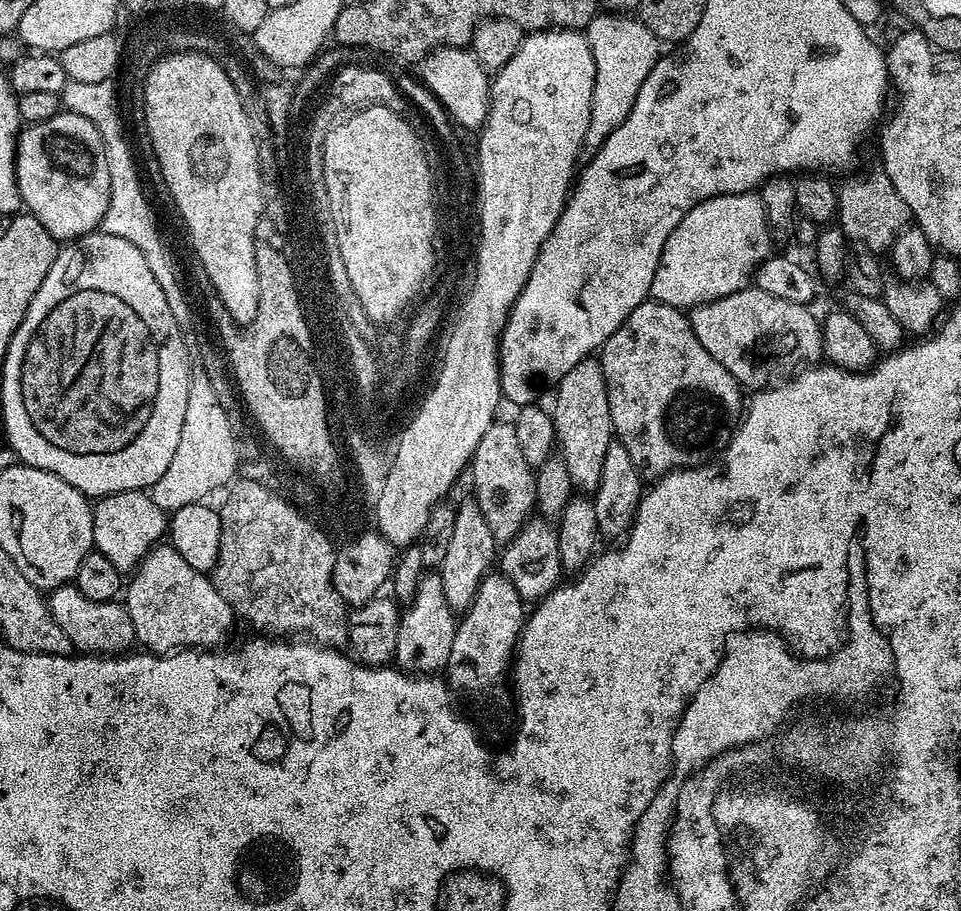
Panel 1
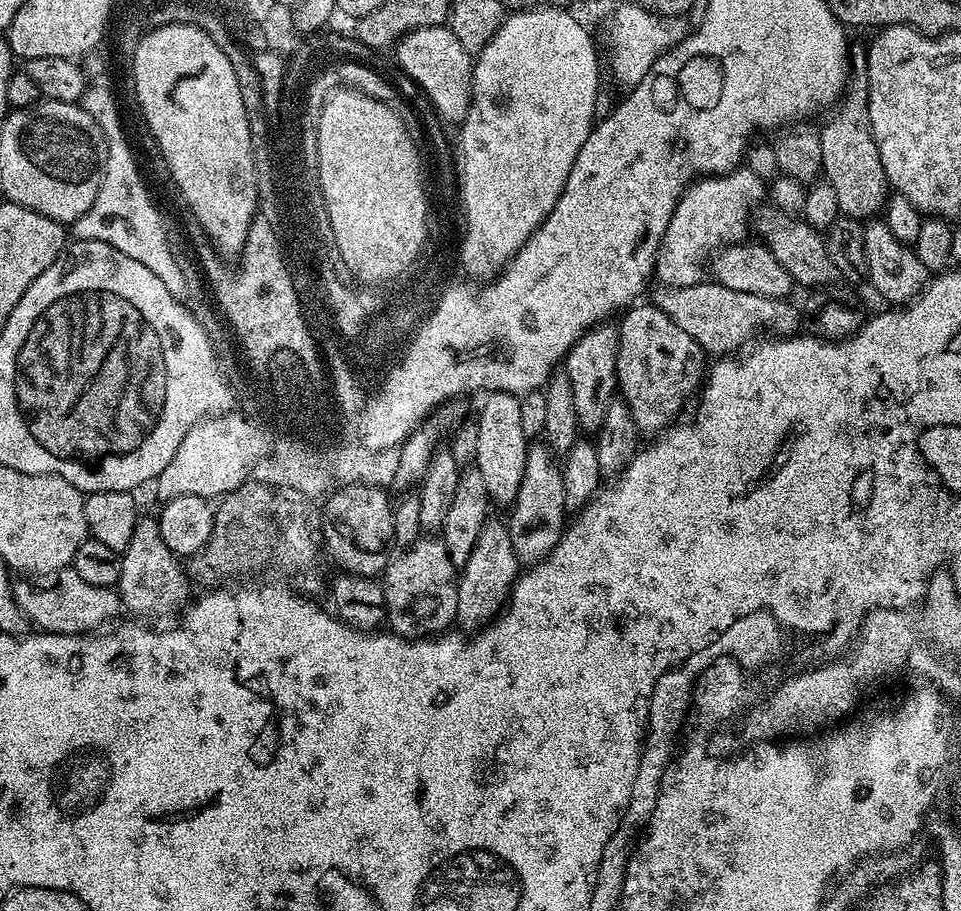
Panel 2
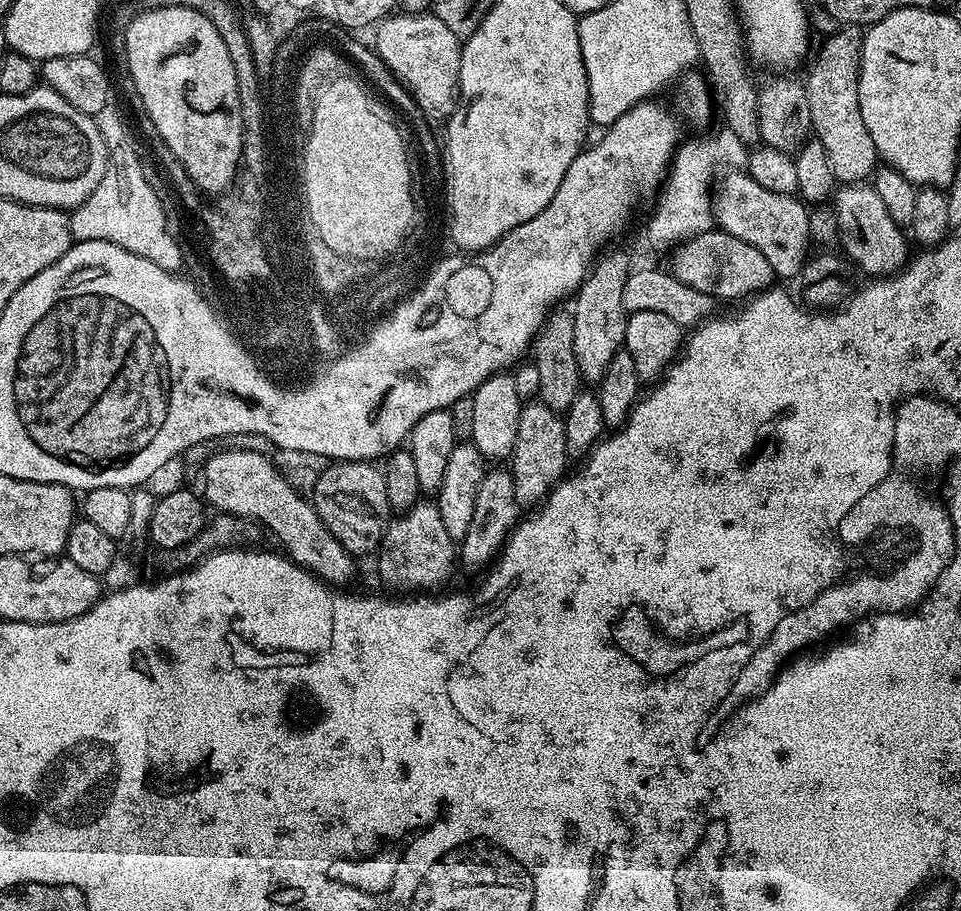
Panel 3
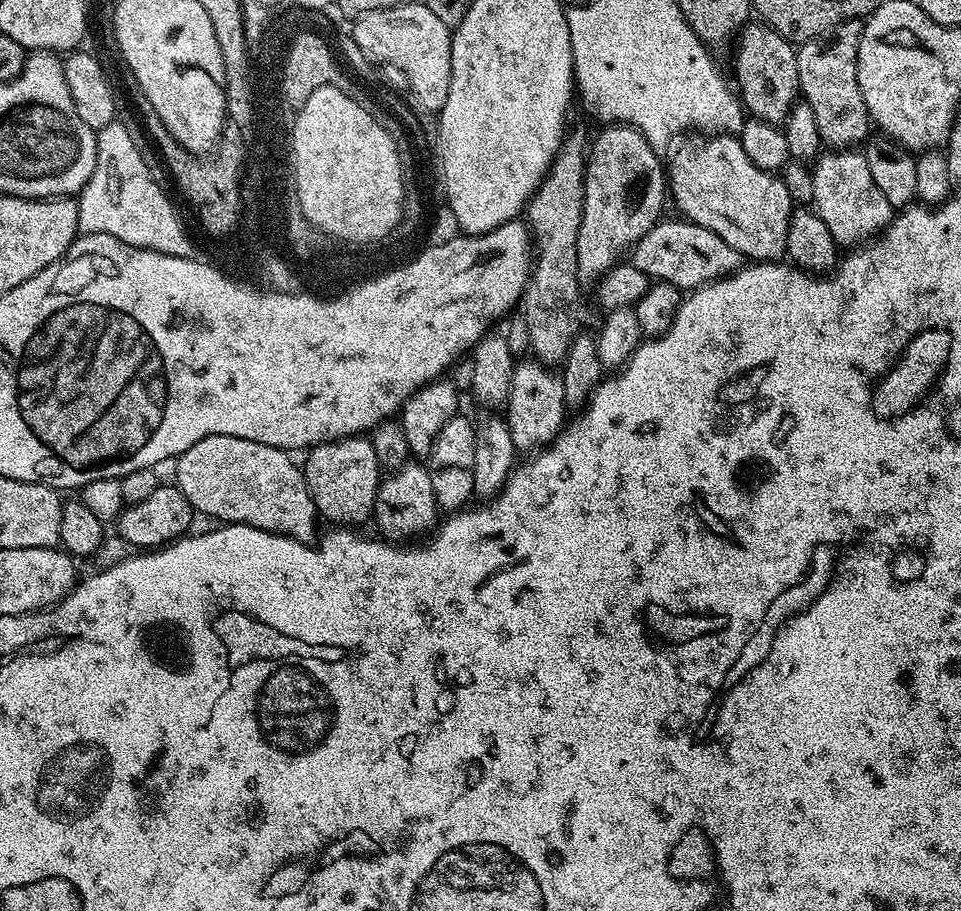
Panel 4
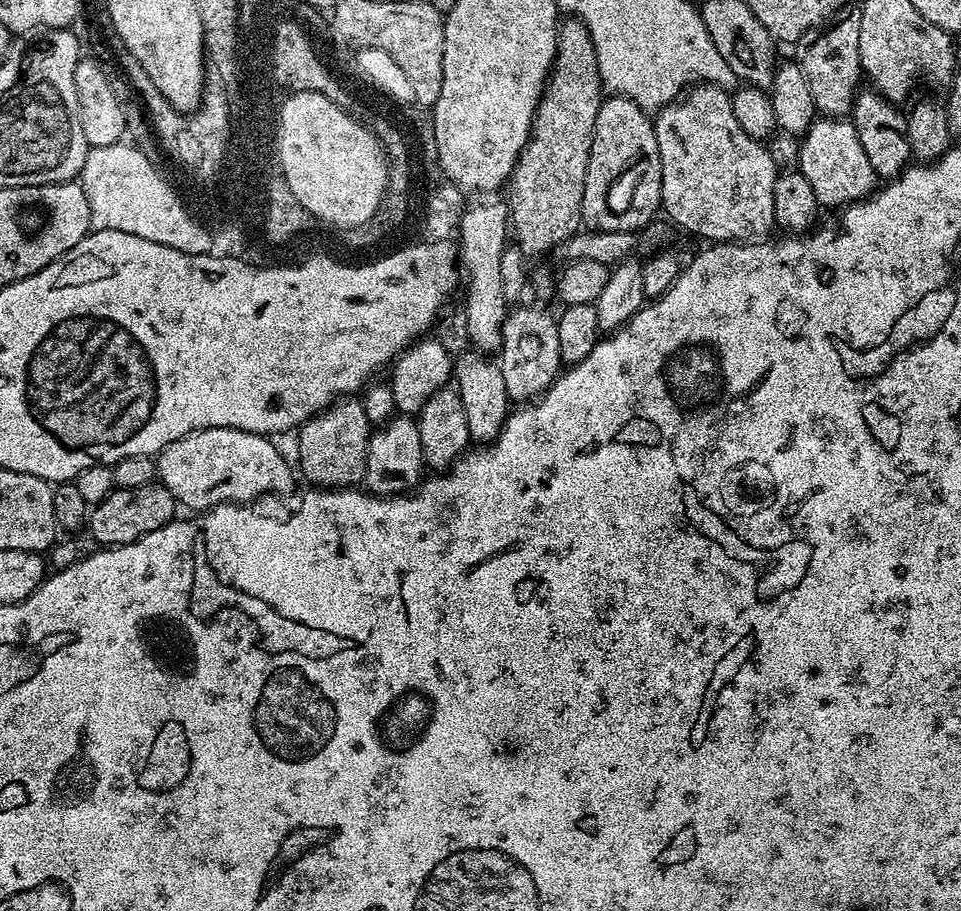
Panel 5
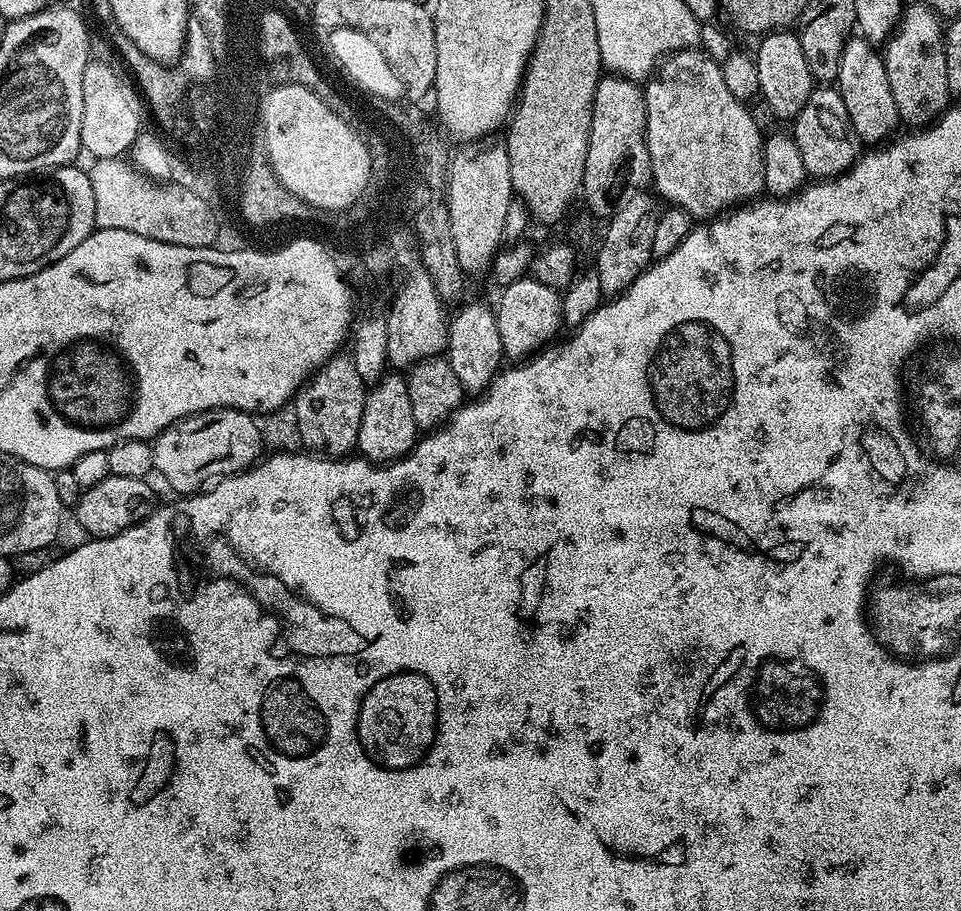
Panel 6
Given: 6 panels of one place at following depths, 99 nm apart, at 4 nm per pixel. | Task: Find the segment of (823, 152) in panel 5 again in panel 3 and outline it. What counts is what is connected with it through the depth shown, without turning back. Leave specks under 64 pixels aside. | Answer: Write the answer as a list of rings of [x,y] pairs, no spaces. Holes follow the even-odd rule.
[[[861,182],[837,187],[834,193],[834,209],[839,228],[838,240],[841,245],[844,243],[843,255],[857,269],[860,267],[862,271],[869,272],[869,277],[883,278],[901,271],[908,263],[910,251],[908,252],[909,241],[906,239],[905,229],[896,224],[894,218],[890,218],[882,198],[871,183]]]

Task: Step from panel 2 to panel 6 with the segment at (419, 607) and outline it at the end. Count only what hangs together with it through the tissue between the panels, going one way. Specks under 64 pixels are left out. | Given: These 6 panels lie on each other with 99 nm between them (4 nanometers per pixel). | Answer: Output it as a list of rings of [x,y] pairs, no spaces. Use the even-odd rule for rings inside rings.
[[[389,371],[377,384],[367,389],[366,406],[362,410],[362,426],[358,426],[356,448],[359,455],[373,464],[390,464],[407,456],[416,445],[418,429],[414,410],[410,407],[408,381],[399,371]]]

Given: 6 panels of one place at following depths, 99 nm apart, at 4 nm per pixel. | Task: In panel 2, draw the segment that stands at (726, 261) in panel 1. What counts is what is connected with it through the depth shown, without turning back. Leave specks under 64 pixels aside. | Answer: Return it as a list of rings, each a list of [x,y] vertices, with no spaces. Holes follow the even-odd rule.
[[[746,166],[724,176],[706,176],[689,184],[656,252],[655,279],[669,288],[701,283],[706,276],[709,257],[727,245],[741,243],[747,237],[744,235],[750,232],[750,217],[761,203],[759,200],[764,200],[765,196],[765,180],[758,178],[758,174]]]

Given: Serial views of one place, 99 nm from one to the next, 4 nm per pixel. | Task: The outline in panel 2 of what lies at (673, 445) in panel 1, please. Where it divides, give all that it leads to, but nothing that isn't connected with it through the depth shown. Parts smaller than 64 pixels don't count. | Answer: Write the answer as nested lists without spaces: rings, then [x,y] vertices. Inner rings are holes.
[[[651,302],[637,303],[629,307],[623,316],[624,321],[619,321],[618,324],[620,329],[618,370],[616,371],[618,392],[626,402],[626,406],[630,406],[630,414],[634,414],[636,429],[641,434],[648,434],[648,432],[659,434],[679,417],[676,415],[683,410],[684,403],[691,396],[693,399],[699,393],[706,379],[706,363],[704,364],[706,353],[698,346],[698,342],[694,342],[694,338],[690,338],[690,334],[686,334],[686,330],[682,330]]]

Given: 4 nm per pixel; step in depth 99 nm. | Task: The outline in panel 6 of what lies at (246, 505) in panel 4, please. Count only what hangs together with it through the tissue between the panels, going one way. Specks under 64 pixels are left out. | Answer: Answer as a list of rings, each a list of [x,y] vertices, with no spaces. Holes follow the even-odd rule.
[[[212,408],[208,412],[196,412],[192,416],[187,416],[181,420],[175,420],[173,424],[166,430],[162,430],[156,435],[156,439],[151,441],[152,449],[154,450],[154,472],[158,477],[161,476],[170,487],[176,491],[181,497],[190,496],[198,492],[205,491],[209,486],[215,485],[216,481],[225,476],[235,476],[241,472],[247,472],[253,464],[261,459],[262,451],[260,447],[263,446],[264,440],[260,437],[260,428],[256,425],[257,417],[251,412],[242,412],[234,410],[233,408]]]

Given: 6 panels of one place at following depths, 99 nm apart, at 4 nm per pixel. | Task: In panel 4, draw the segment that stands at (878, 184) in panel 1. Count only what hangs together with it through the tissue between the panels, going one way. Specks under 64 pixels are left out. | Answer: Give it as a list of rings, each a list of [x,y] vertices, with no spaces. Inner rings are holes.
[[[843,20],[838,26],[799,45],[798,82],[803,103],[814,109],[821,145],[832,150],[852,150],[869,139],[870,121],[862,90],[858,90],[858,46],[864,20]]]

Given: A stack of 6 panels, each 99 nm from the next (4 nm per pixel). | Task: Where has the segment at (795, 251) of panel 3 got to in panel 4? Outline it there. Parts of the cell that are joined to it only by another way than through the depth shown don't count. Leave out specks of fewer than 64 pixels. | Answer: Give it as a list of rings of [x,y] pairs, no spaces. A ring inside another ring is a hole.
[[[712,134],[705,138],[703,135],[693,135],[693,140],[681,139],[681,144],[672,152],[672,162],[668,164],[668,180],[670,183],[670,196],[676,199],[676,204],[680,207],[679,212],[683,219],[690,220],[698,226],[707,226],[710,230],[714,230],[714,234],[718,234],[718,238],[722,238],[722,242],[734,246],[734,250],[738,250],[741,257],[747,258],[752,262],[776,262],[781,259],[788,251],[788,231],[790,230],[790,218],[794,207],[791,198],[790,190],[784,185],[783,180],[776,172],[767,172],[764,169],[759,169],[758,166],[750,160],[749,155],[743,150],[739,139],[732,134]]]

